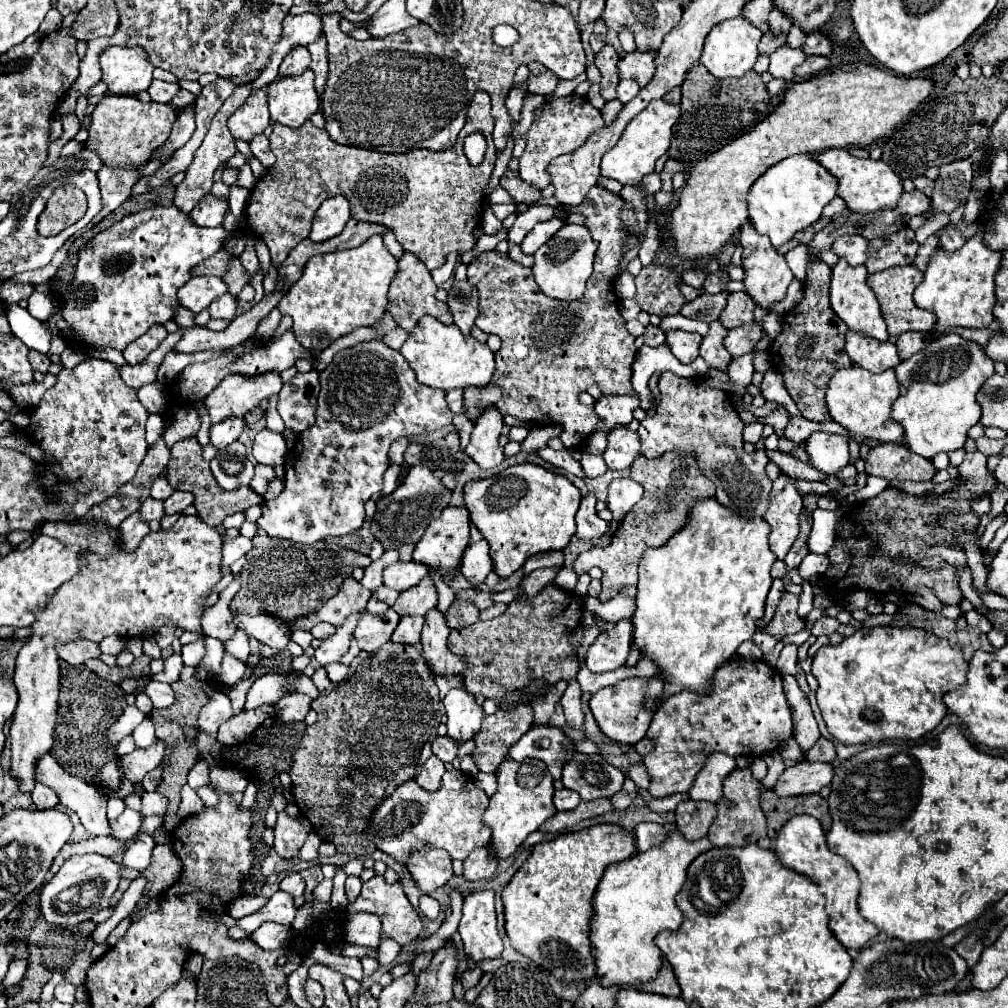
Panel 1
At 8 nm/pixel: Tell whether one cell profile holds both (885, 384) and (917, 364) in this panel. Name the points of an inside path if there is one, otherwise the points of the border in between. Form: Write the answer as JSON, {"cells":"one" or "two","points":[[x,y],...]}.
{"cells":"two","points":[[895,368],[897,382],[900,384],[900,396],[897,396],[892,405],[892,419],[893,422],[900,423],[901,428],[904,430],[904,437]]}

